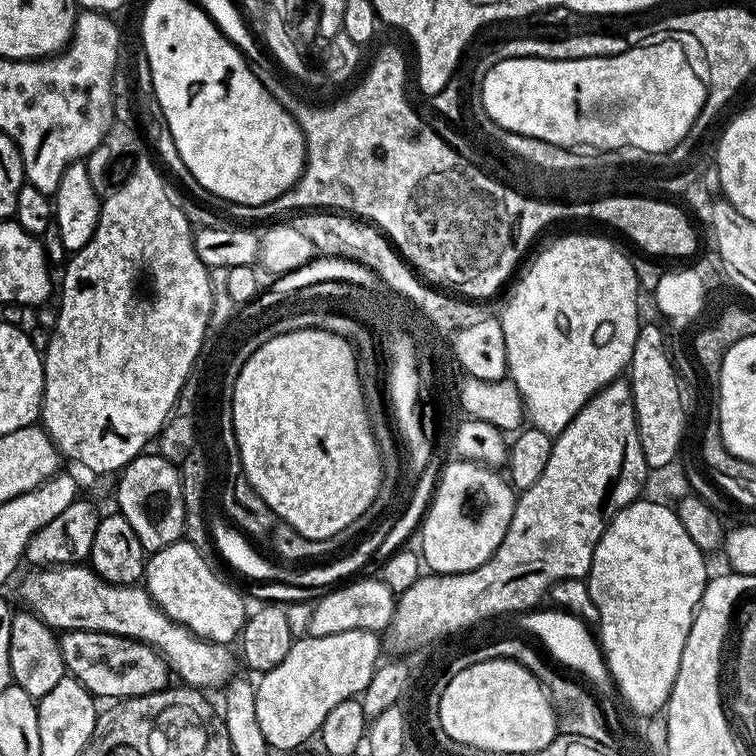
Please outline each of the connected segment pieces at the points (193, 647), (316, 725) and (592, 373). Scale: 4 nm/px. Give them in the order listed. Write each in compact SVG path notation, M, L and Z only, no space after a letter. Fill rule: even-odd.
M84 564L40 566L28 571L32 572L26 573L20 584L20 600L24 603L21 605L49 628L61 633L86 630L141 640L142 643L155 648L163 656L165 665L171 671L173 668L184 679L181 681L190 688L220 690L233 679L235 672L232 671L235 670L236 664L238 668L233 649L227 644L204 640L190 629L174 623L152 601L147 588L136 584L111 584Z
M342 630L342 634L293 639L290 654L274 670L263 673L256 684L258 726L262 726L269 749L288 752L302 747L319 733L326 714L338 702L363 694L382 660L380 640L377 633L366 630Z
M564 236L554 241L537 254L536 261L518 280L504 313L498 316L505 335L507 375L518 386L531 427L555 438L594 393L601 392L627 369L642 323L640 280L627 254L604 236Z

